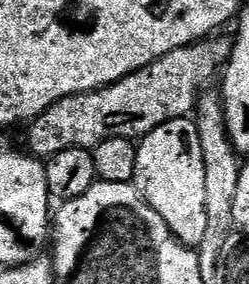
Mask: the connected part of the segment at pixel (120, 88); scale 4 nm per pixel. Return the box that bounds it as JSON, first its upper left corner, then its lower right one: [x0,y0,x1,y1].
[26,37,232,161]

